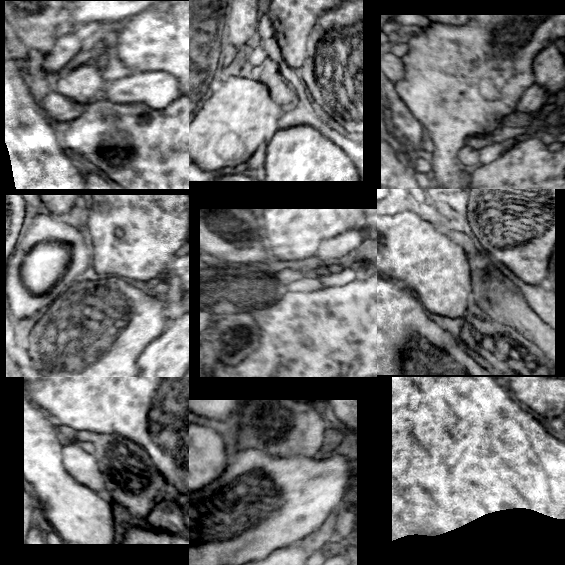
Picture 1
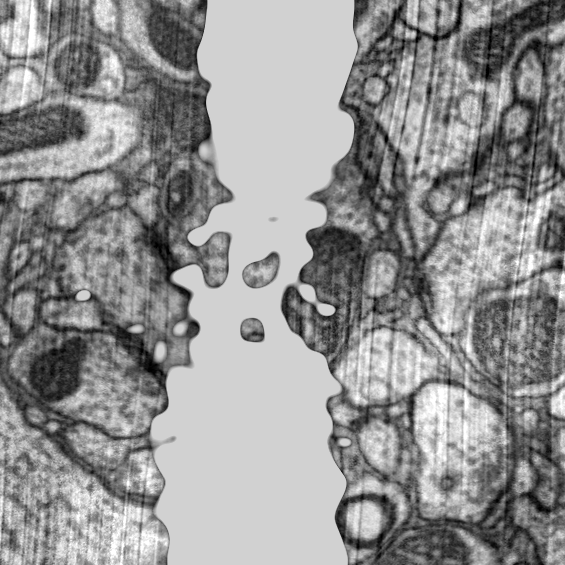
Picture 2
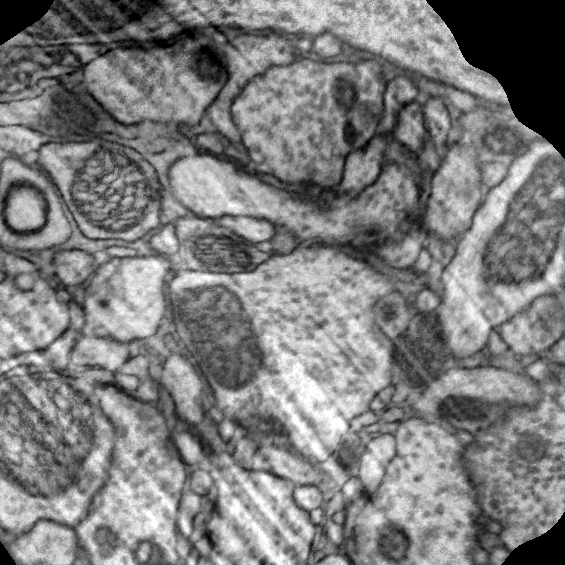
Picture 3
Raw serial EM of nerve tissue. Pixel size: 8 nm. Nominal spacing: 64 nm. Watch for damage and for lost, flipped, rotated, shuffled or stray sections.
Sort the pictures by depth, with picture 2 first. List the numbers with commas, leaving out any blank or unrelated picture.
2, 1, 3

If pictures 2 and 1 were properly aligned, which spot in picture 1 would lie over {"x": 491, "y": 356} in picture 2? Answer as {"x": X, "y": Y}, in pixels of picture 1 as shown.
{"x": 334, "y": 89}

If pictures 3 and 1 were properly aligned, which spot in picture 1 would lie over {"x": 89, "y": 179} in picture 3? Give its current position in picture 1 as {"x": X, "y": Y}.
{"x": 525, "y": 232}

